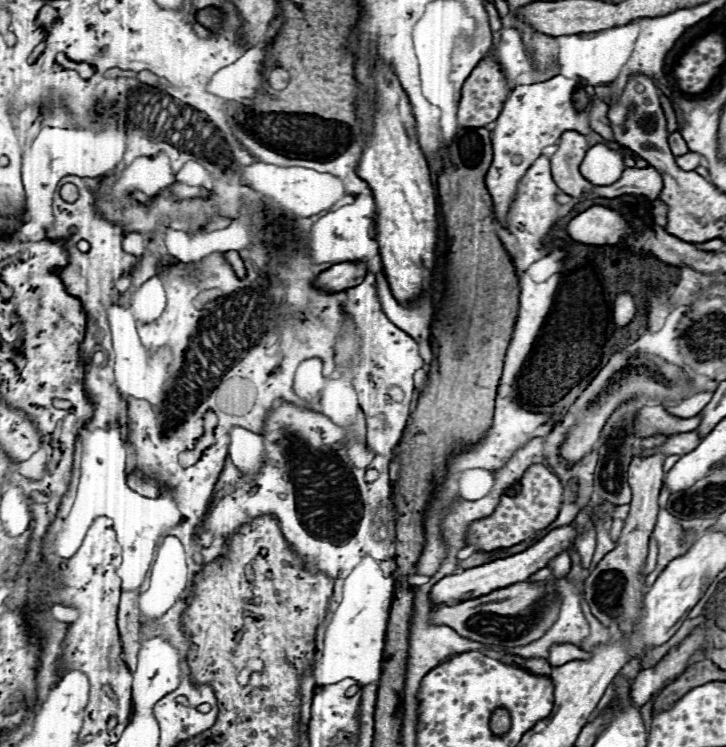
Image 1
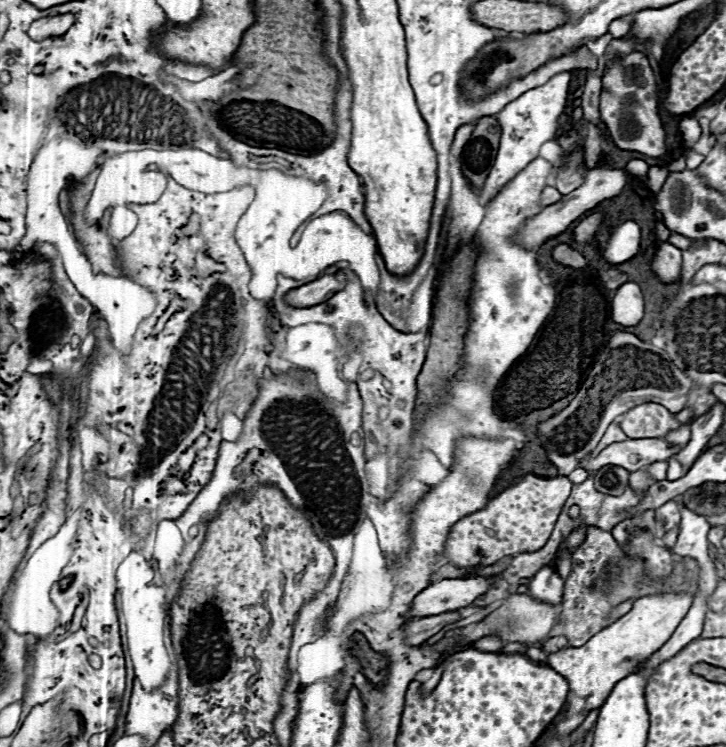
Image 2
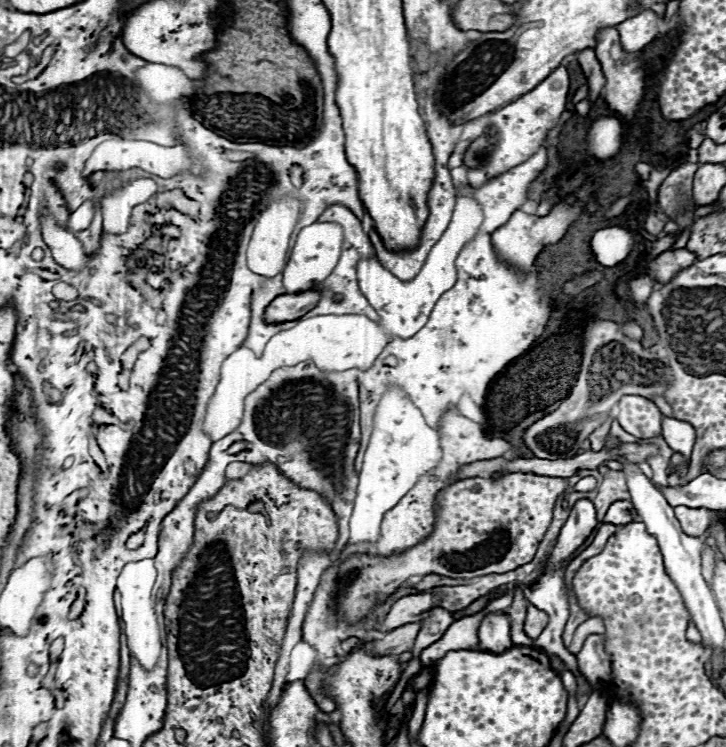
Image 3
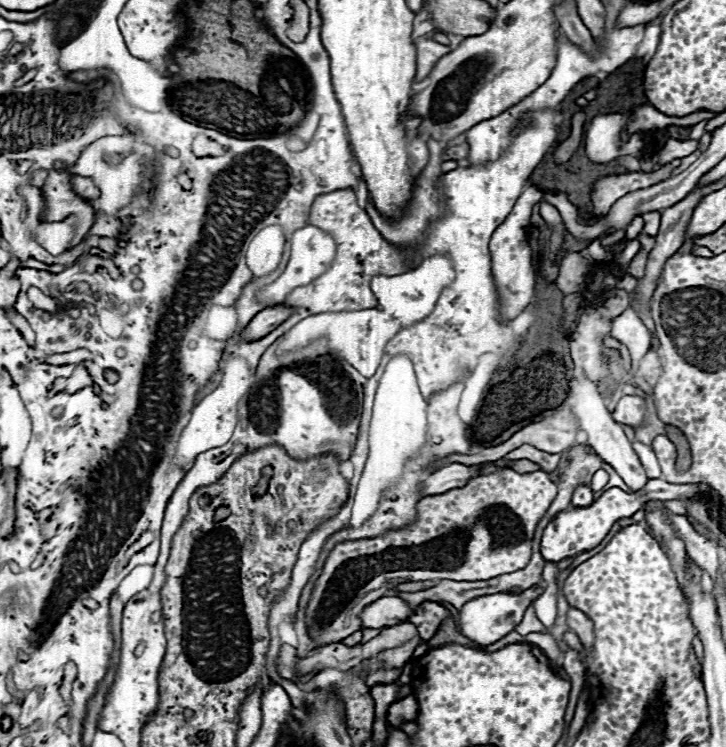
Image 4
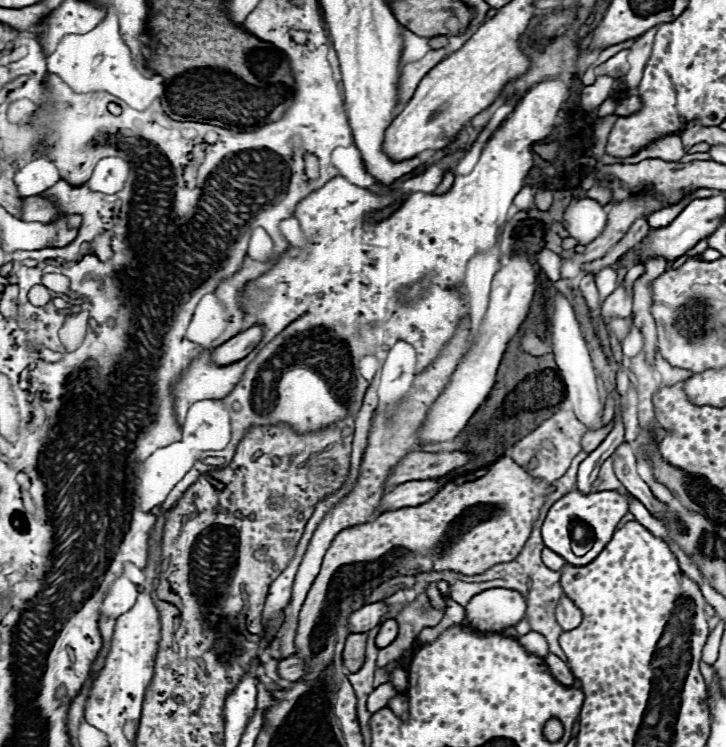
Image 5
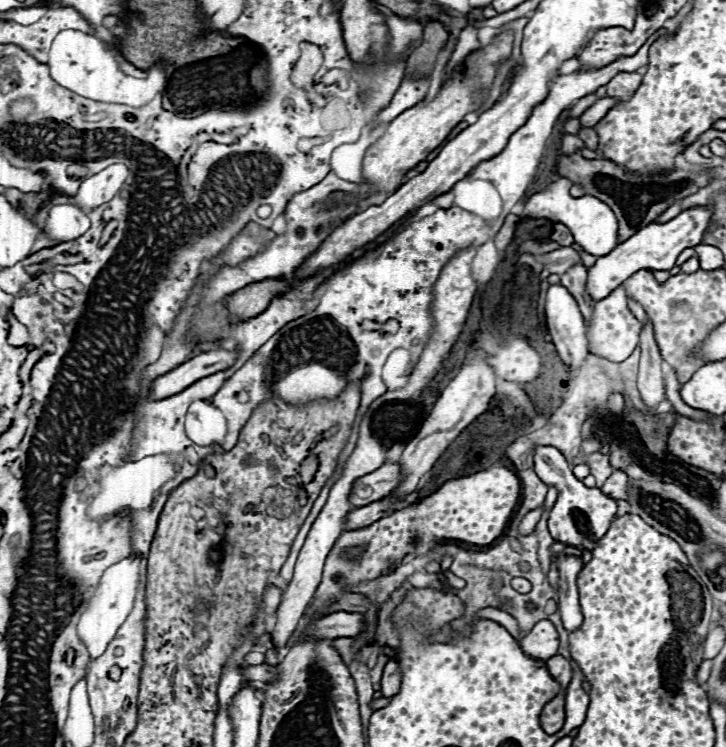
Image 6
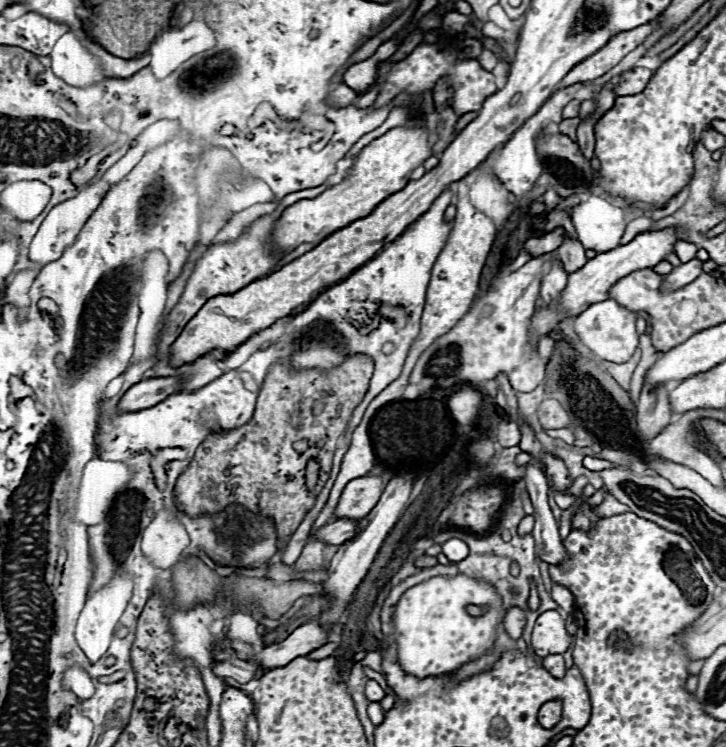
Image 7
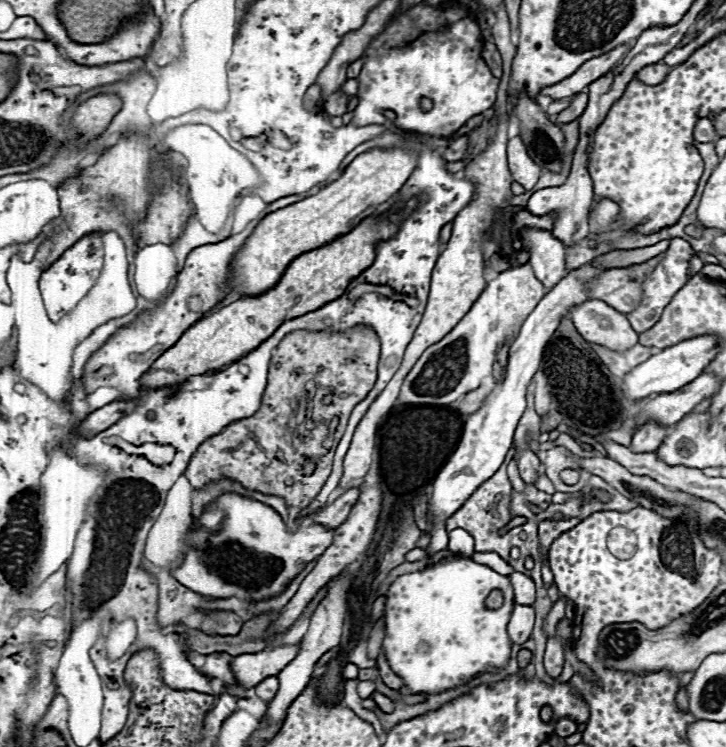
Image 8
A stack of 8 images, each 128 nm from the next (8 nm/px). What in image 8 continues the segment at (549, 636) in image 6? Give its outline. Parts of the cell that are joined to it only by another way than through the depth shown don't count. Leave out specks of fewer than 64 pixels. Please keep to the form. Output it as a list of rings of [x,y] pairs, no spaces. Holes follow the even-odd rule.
[[[560,598],[560,600],[554,604],[554,608],[550,610],[550,614],[548,614],[548,618],[546,618],[546,624],[544,624],[544,630],[546,630],[548,636],[554,634],[556,624],[564,618],[564,610],[566,610],[566,600]]]

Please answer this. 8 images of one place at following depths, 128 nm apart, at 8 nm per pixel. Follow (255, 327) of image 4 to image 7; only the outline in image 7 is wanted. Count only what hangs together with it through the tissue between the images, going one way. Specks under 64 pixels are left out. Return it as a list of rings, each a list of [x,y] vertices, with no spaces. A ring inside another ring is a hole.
[[[148,378],[138,384],[134,384],[126,394],[120,398],[116,404],[116,414],[124,412],[138,412],[150,406],[156,406],[162,402],[166,396],[178,390],[178,380],[176,378]]]

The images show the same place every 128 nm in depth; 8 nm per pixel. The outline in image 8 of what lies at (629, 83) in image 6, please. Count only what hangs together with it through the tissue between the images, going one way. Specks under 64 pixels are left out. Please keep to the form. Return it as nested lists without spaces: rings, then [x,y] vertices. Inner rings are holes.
[[[656,62],[656,64],[650,64],[650,66],[644,66],[640,72],[638,72],[638,78],[644,82],[644,84],[658,84],[662,82],[662,78],[666,78],[666,74],[670,74],[672,66],[664,64],[664,62]]]

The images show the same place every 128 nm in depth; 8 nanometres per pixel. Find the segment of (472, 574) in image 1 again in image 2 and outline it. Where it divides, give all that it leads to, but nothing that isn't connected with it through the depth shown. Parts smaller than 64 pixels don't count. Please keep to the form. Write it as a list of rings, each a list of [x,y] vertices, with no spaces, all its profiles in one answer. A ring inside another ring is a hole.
[[[452,578],[430,584],[410,604],[410,618],[426,618],[426,614],[442,614],[442,610],[458,610],[470,606],[490,588],[492,578]]]

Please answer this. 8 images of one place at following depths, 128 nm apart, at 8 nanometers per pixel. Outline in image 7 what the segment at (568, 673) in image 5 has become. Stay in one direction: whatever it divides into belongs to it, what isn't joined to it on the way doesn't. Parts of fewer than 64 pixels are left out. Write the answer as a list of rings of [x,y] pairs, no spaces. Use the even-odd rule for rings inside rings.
[[[548,654],[544,658],[544,668],[554,676],[554,678],[562,678],[566,674],[566,668],[564,668],[564,658],[560,654]],[[552,700],[552,702],[546,702],[540,712],[538,712],[538,722],[544,726],[544,728],[552,728],[558,724],[562,716],[562,704],[558,700]]]

